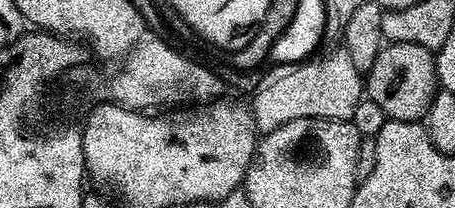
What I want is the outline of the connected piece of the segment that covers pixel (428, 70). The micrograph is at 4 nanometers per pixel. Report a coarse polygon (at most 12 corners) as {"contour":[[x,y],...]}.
{"contour":[[386,43],[363,88],[391,120],[424,121],[434,53]]}

